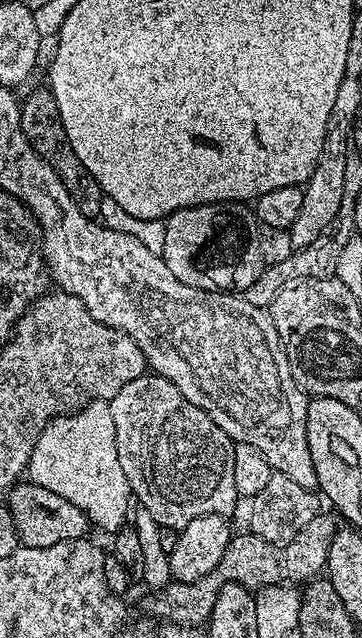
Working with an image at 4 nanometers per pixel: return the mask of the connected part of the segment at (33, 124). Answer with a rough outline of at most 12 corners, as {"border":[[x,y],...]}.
{"border":[[49,87],[24,96],[22,132],[76,206],[101,214],[103,190],[68,142]]}

